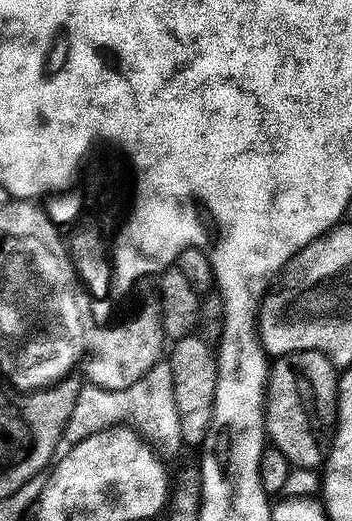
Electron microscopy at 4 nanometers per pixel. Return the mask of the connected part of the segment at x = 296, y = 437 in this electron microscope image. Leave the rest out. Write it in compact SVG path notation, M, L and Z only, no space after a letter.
M299 351L286 358L279 358L271 368L265 400L266 432L271 444L289 459L293 468L318 469L325 464L326 451L320 445L320 441L312 425L310 411L303 401L304 393L302 387L305 388L306 383L303 379L304 369L300 365L300 359L302 359L302 354Z

